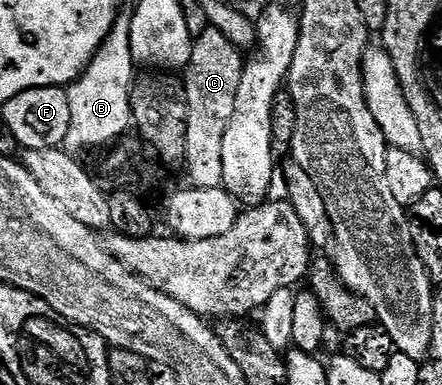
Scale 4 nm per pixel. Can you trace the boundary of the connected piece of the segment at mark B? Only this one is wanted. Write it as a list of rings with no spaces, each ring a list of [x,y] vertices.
[[[130,17],[116,18],[114,28],[87,69],[76,82],[66,87],[71,123],[62,149],[67,153],[83,156],[86,150],[95,150],[98,146],[110,147],[132,129],[131,88],[137,77],[137,67],[129,44],[130,31]]]

